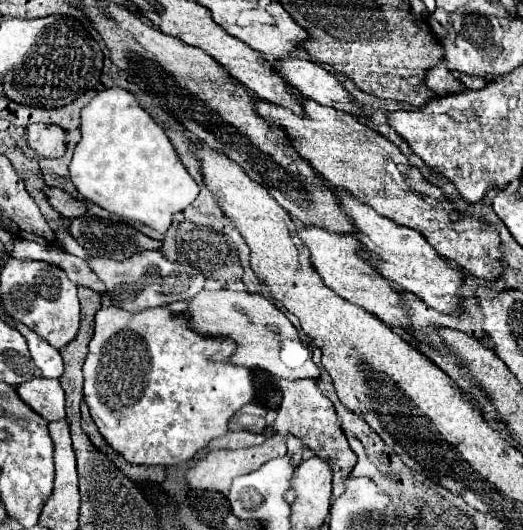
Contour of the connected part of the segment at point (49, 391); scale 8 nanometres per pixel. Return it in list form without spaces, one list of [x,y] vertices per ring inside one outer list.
[[[35,377],[33,381],[19,385],[17,393],[47,421],[65,419],[65,395],[59,385],[59,379]]]

